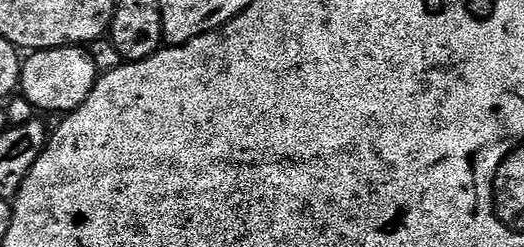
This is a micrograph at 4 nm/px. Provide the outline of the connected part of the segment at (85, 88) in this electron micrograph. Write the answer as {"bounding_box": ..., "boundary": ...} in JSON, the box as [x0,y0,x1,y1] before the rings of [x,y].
{"bounding_box":[19,45,101,115],"boundary":[[[69,45],[32,52],[27,57],[28,61],[26,58],[22,62],[19,71],[19,89],[22,97],[37,111],[43,112],[44,109],[47,113],[66,115],[80,109],[85,99],[89,99],[95,82],[101,76],[101,69],[95,66],[94,59],[86,51],[86,48]]]}

